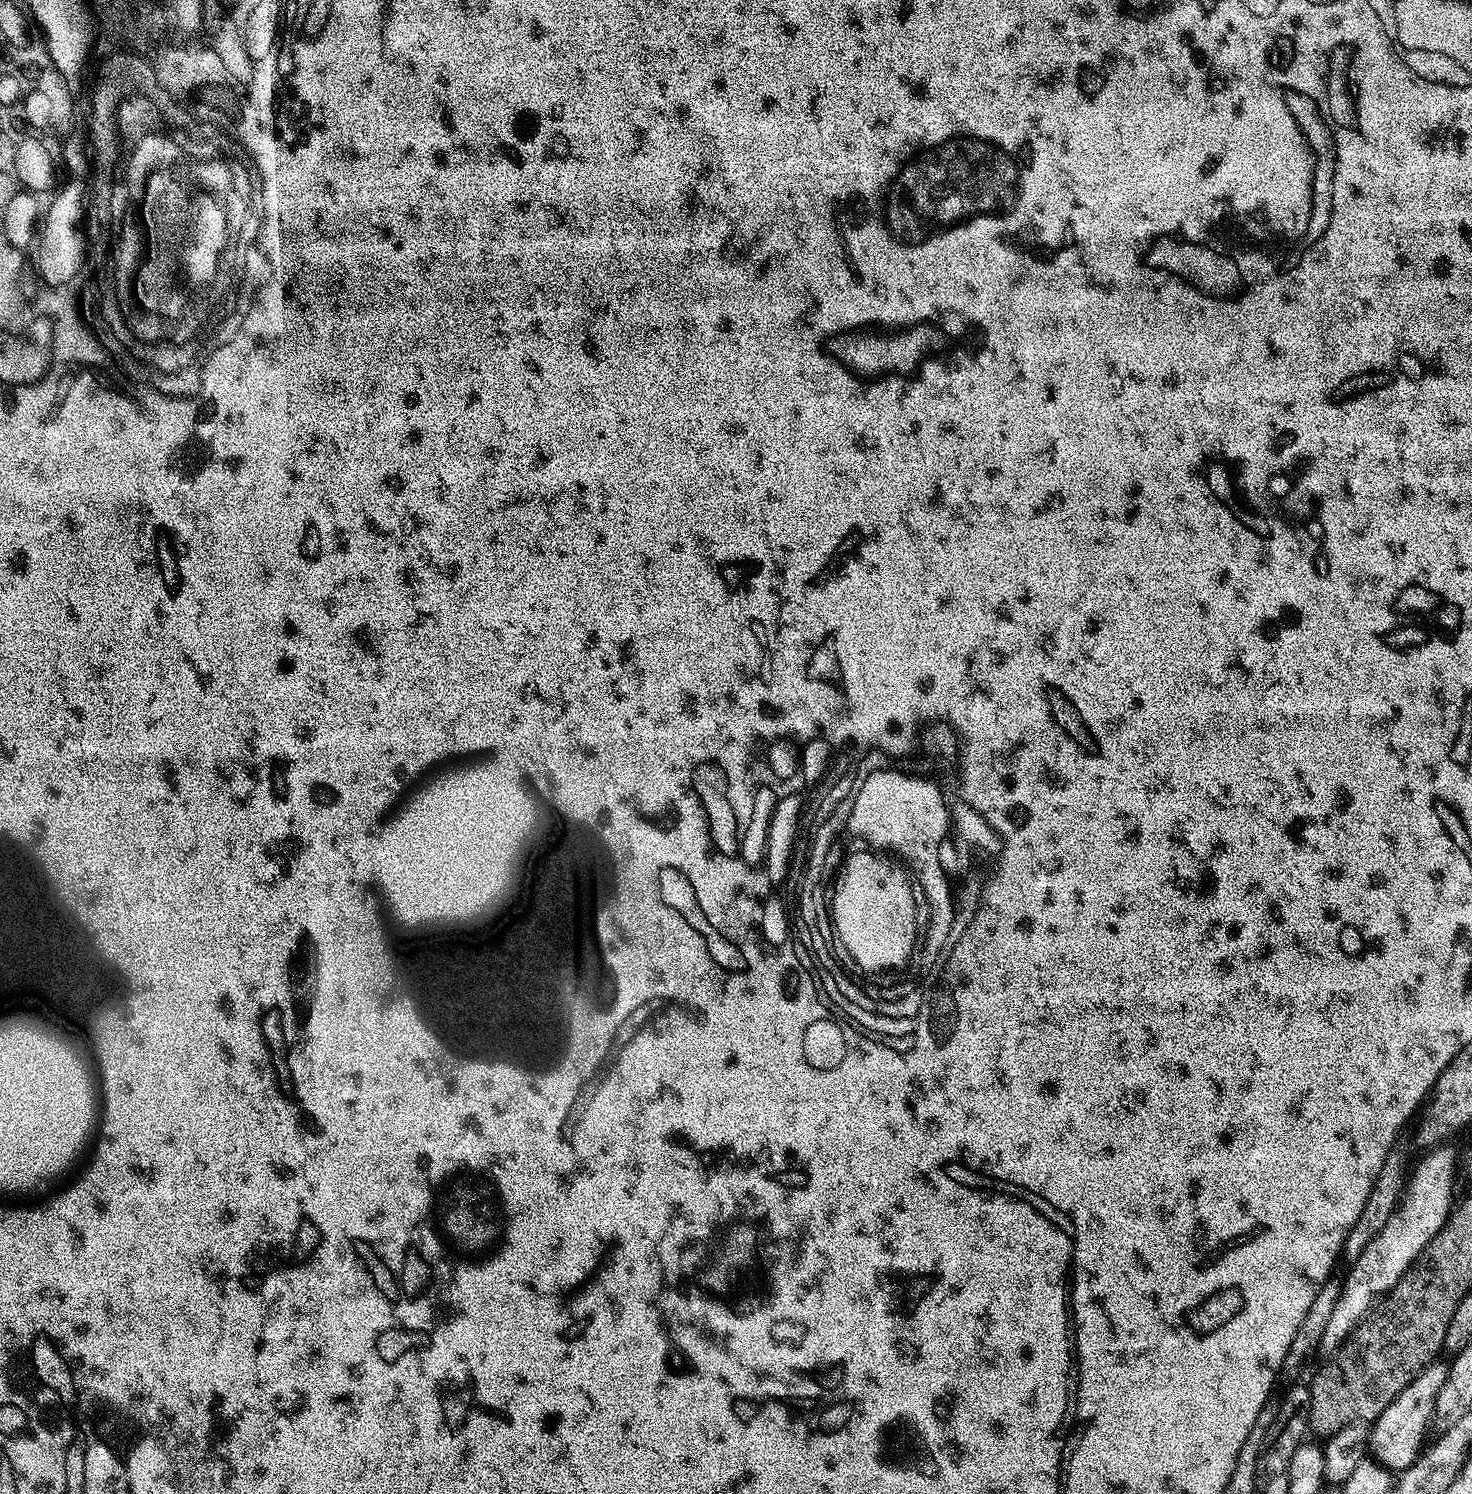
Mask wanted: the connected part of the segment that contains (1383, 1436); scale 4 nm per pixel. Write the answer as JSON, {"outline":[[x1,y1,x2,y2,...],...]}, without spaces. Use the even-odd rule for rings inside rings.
{"outline":[[1433,1362,1428,1365,1423,1374,1414,1378,1377,1420,1372,1421,1370,1425,1370,1452,1378,1463,1393,1473,1400,1474,1404,1469,1410,1467,1419,1459,1422,1449,1425,1447,1424,1435,1432,1424,1432,1415,1434,1414,1434,1398,1438,1398,1438,1390,1442,1390,1442,1382,1446,1382,1448,1373,1448,1364,1442,1362]]}

